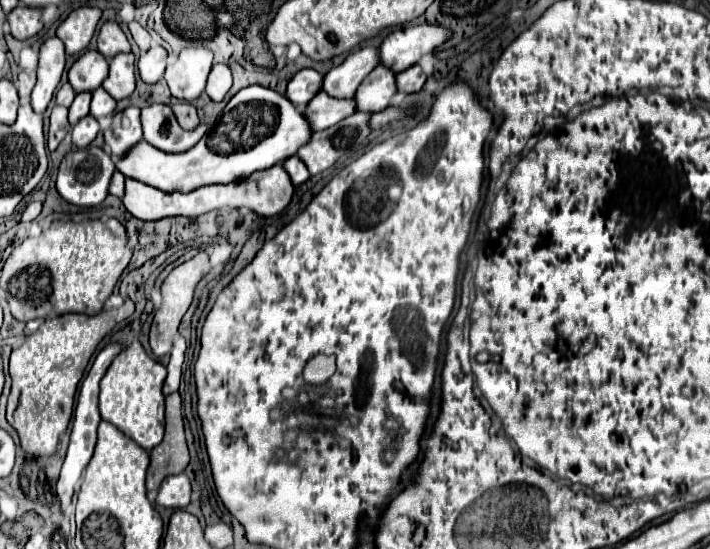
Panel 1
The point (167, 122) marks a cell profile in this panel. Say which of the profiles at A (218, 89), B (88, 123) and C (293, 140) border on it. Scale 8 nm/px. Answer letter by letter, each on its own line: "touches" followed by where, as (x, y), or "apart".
A: apart
B: apart
C: touches (172, 152)

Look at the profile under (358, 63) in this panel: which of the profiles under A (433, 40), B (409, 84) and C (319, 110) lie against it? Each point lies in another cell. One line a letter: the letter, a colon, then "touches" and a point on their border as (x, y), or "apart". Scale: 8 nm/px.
A: touches (379, 55)
B: apart
C: touches (336, 96)

